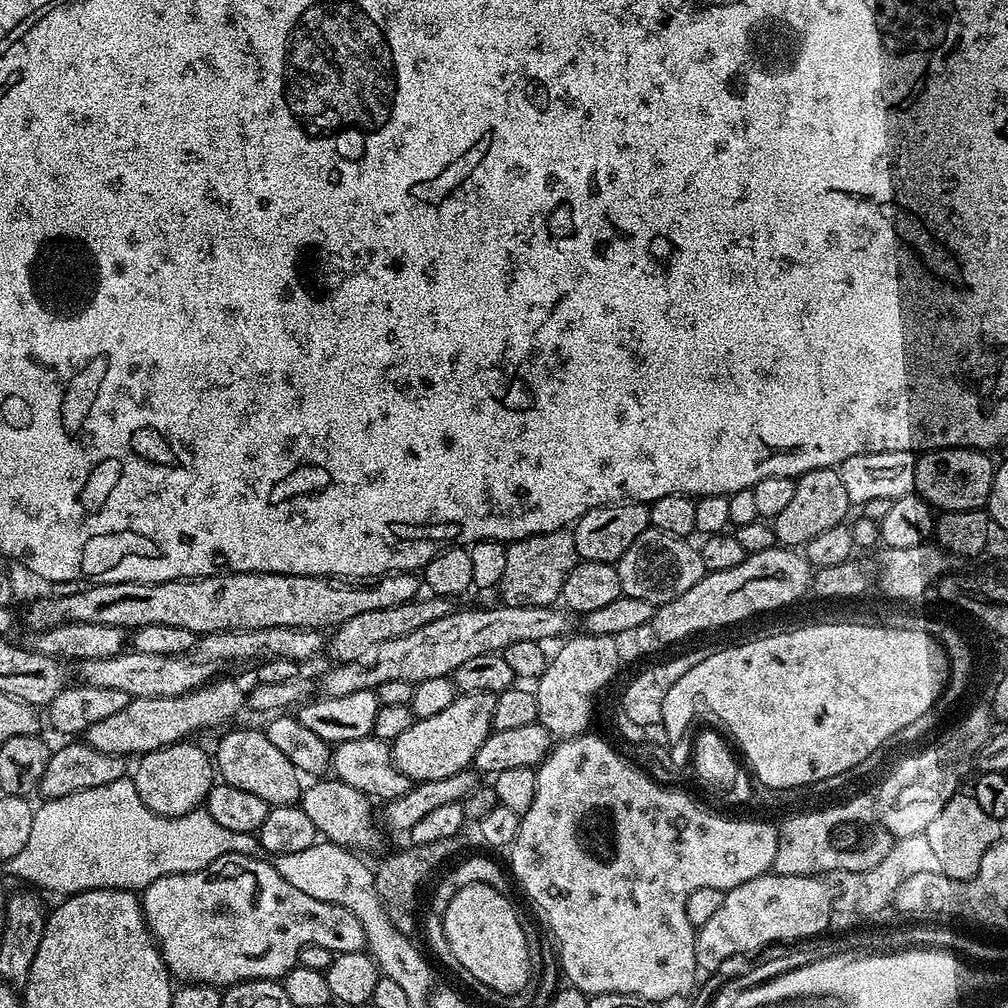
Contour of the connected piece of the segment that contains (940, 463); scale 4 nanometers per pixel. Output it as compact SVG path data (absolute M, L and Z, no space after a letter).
M934 448L917 455L914 482L915 495L931 504L933 509L945 512L983 509L992 489L994 463L991 455L975 448Z

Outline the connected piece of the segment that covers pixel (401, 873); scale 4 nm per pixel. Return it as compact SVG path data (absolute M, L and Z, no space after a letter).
M451 836L450 838L442 838L439 842L426 842L425 844L409 843L407 845L408 848L394 853L393 856L386 857L380 865L375 865L374 875L378 898L382 902L386 914L390 916L390 922L394 922L394 926L404 936L412 938L415 937L415 932L416 934L418 932L416 903L420 900L420 887L423 886L424 879L431 872L437 871L436 873L439 873L449 861L461 855L465 851L465 849L463 850L464 844L462 841L463 839L460 836Z

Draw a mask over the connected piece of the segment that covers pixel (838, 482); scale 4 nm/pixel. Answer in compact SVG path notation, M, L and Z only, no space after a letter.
M819 468L818 470L803 472L796 480L796 489L792 500L782 510L782 514L775 516L770 523L776 535L777 545L803 546L809 544L814 538L818 538L818 534L826 534L826 530L830 530L830 526L838 526L845 523L849 519L848 511L850 511L850 505L846 494L846 486L842 486L842 478L839 471L836 468Z

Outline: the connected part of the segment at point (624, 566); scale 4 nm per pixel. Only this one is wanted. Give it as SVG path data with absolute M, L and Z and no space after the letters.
M648 527L622 554L622 558L617 560L615 565L618 570L618 582L622 582L622 593L630 598L642 598L642 602L650 602L653 606L669 604L674 602L690 586L694 586L706 575L706 569L700 549L687 539L671 536L665 532L660 532L657 528Z

